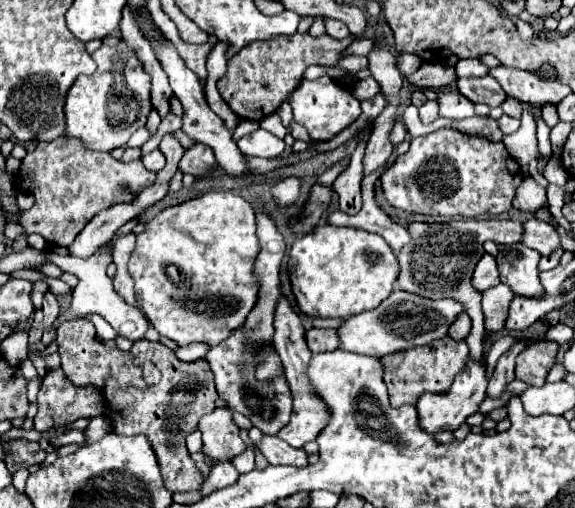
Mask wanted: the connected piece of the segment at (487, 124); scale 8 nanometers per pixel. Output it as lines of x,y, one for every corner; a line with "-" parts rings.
472,116
468,120
460,120
456,126
456,130
464,132
464,134
472,134
472,136
484,136
492,142
502,140
502,132
496,124
496,120
492,118
480,118
480,116

